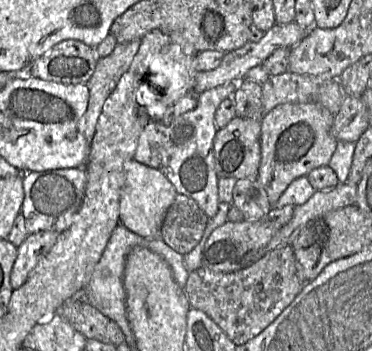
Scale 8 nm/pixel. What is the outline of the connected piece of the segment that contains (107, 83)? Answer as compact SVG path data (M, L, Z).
M141 39L117 43L108 56L98 58L93 75L85 83L89 89L89 101L84 114L84 136L89 145L95 135L103 105L129 69L140 43Z

